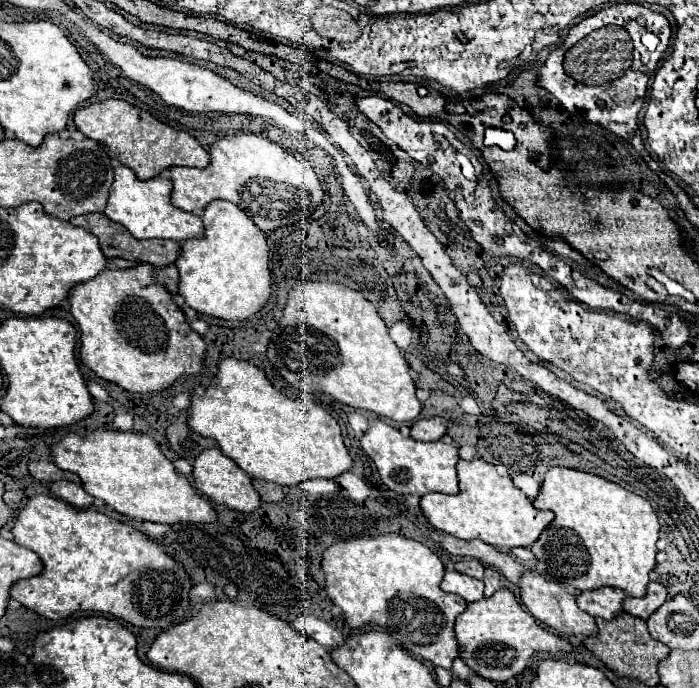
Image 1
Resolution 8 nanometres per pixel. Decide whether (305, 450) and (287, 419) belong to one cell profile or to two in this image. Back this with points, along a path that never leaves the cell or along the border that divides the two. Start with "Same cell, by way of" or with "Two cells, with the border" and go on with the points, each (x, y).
Same cell, by way of (295, 433)

